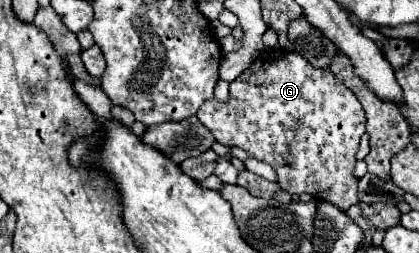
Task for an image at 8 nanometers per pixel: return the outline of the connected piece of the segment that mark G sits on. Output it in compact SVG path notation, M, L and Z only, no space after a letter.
M285 49L263 51L255 57L253 65L231 83L229 101L205 101L197 111L199 121L213 131L215 139L221 145L237 145L247 151L249 157L269 163L277 173L277 183L291 195L309 193L319 201L327 201L341 211L347 211L351 205L359 203L357 183L353 175L359 151L359 139L365 133L365 111L357 97L335 79L329 69L313 67L301 55Z

